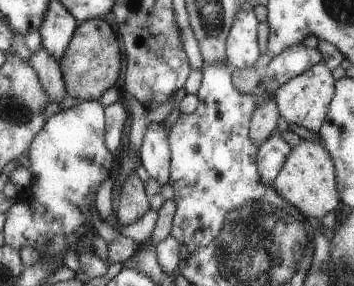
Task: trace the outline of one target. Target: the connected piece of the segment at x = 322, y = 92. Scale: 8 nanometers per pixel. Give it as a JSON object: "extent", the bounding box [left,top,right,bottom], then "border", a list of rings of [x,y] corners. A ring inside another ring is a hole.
{"extent":[272,61,336,133],"border":[[[319,61],[313,67],[307,69],[307,71],[282,83],[272,95],[281,117],[288,123],[301,125],[301,127],[316,133],[323,125],[327,108],[329,108],[330,101],[334,97],[336,81],[333,79],[331,72],[324,65],[323,61]]]}

